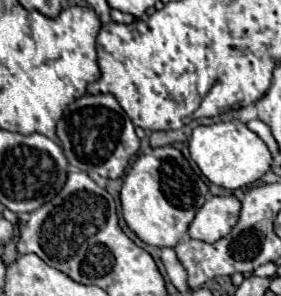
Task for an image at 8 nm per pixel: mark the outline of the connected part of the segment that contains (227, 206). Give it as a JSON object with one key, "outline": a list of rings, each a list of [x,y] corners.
{"outline":[[[235,195],[209,197],[189,225],[189,237],[205,243],[219,241],[235,227],[239,211],[241,201]]]}

